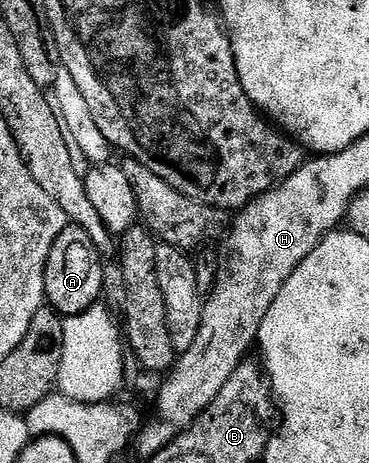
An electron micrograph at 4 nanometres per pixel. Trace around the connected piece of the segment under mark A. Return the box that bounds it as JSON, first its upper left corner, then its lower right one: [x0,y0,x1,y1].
[44,224,104,318]

